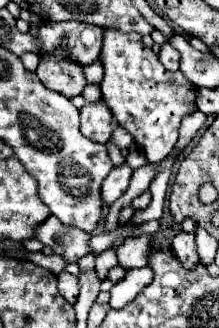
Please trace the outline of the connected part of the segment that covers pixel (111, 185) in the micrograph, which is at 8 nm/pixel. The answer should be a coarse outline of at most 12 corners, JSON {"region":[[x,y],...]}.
{"region":[[124,162],[114,166],[104,180],[104,204],[118,200],[132,178]]}

